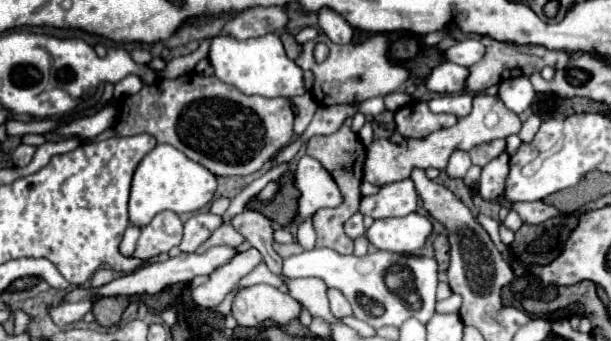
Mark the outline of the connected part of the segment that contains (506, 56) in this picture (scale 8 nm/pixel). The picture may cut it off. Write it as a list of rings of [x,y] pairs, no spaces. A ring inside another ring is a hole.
[[[482,37],[480,41],[484,41],[488,53],[470,67],[470,77],[468,77],[468,85],[466,91],[478,93],[484,91],[490,85],[496,85],[504,79],[512,79],[512,77],[528,77],[536,71],[542,71],[546,65],[554,67],[554,69],[564,69],[572,57],[572,53],[568,51],[550,51],[542,45],[516,45],[516,43],[504,43],[504,41],[496,41],[492,37]]]

